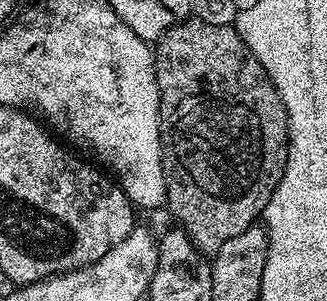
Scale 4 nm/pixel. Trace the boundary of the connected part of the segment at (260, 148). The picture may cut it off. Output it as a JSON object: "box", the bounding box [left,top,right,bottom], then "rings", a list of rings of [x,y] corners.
{"box":[153,16,289,255],"rings":[[[194,16],[177,22],[156,42],[153,66],[157,76],[157,86],[161,92],[161,150],[163,151],[163,175],[167,183],[165,205],[170,215],[177,220],[174,222],[191,239],[193,246],[201,253],[212,255],[219,251],[219,247],[223,247],[223,243],[227,243],[227,239],[239,235],[239,231],[247,231],[247,227],[253,225],[264,214],[275,187],[279,187],[279,179],[283,179],[289,154],[287,107],[279,91],[271,83],[267,71],[263,71],[259,59],[253,57],[253,53],[245,46],[233,25],[203,23]]]}

